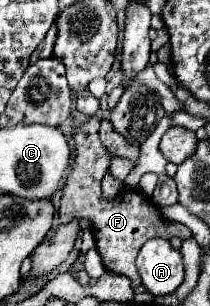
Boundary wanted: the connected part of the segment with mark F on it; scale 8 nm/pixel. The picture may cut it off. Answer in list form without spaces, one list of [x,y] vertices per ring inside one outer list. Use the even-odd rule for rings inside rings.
[[[91,116],[87,118],[85,124],[81,124],[79,128],[73,130],[73,140],[75,140],[75,160],[71,166],[71,172],[65,178],[65,186],[63,186],[63,196],[61,196],[61,206],[59,206],[59,220],[61,224],[71,222],[73,218],[77,218],[77,212],[81,218],[87,218],[91,222],[93,228],[93,236],[95,236],[95,248],[101,256],[101,262],[105,266],[105,270],[115,272],[115,274],[123,274],[131,280],[131,288],[137,290],[137,268],[135,268],[135,258],[141,250],[141,246],[151,240],[151,238],[189,238],[191,230],[179,222],[167,222],[157,204],[153,202],[151,196],[145,196],[143,192],[139,192],[137,188],[129,190],[125,188],[121,194],[117,194],[115,198],[105,198],[101,192],[101,180],[107,174],[113,154],[101,144],[99,140],[99,132],[97,132],[97,124],[99,118]]]

